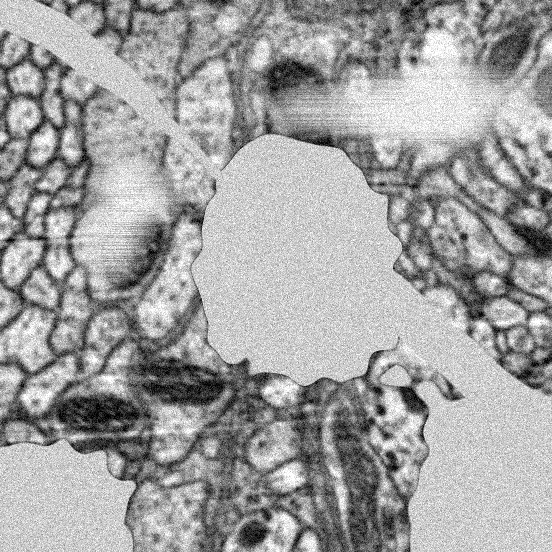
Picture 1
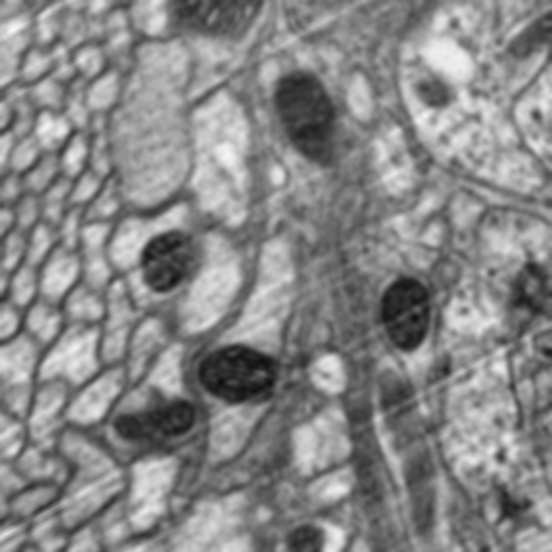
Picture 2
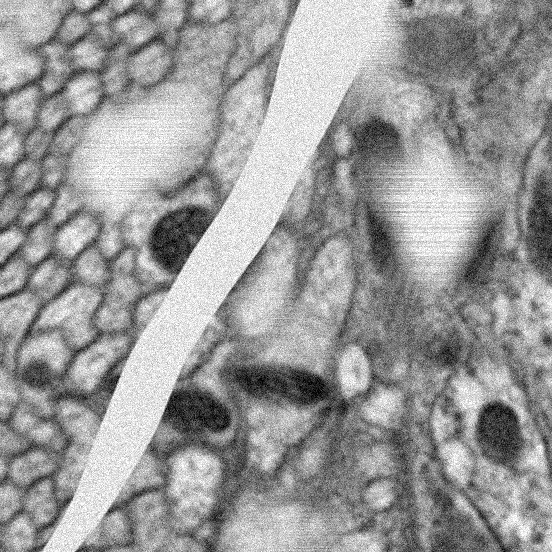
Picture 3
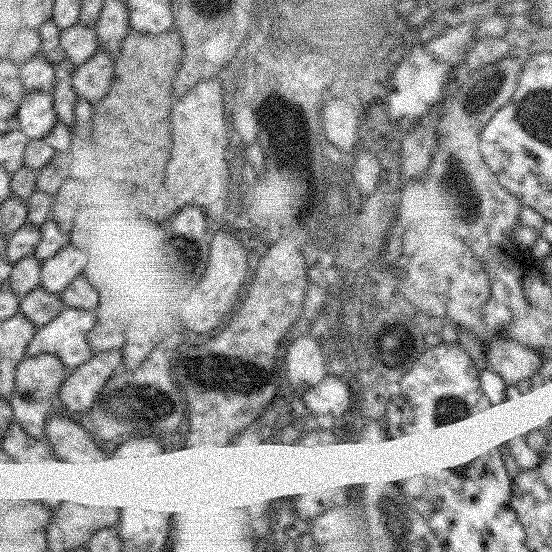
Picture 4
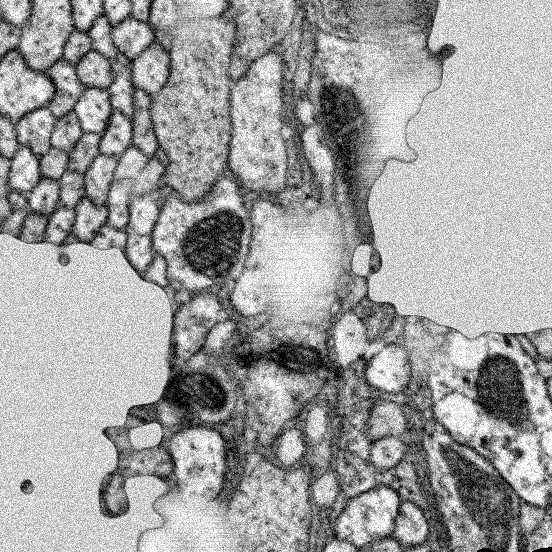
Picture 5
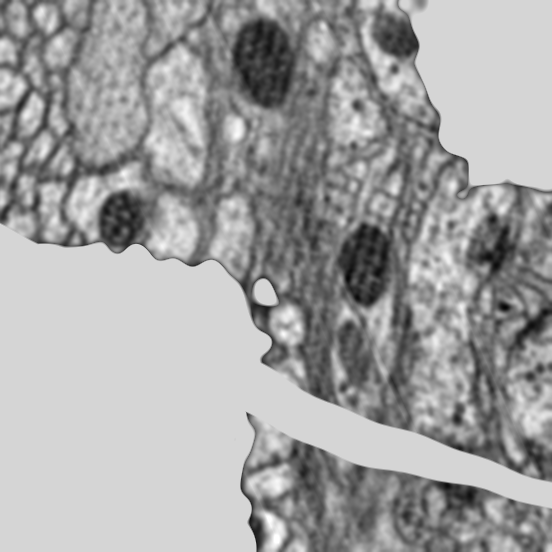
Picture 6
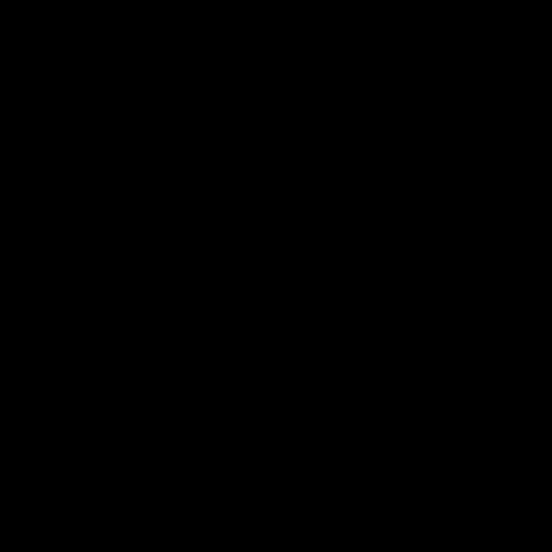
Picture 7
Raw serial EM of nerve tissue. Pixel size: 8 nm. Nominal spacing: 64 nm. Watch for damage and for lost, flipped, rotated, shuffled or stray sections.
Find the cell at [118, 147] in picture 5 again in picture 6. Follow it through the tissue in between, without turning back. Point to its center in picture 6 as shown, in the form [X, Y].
[29, 117]

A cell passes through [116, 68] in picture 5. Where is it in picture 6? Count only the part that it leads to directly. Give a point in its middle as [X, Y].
[30, 67]

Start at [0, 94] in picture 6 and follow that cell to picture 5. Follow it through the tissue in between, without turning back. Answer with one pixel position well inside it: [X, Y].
[93, 109]

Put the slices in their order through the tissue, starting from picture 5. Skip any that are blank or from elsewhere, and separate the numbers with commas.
5, 3, 4, 1, 2, 6

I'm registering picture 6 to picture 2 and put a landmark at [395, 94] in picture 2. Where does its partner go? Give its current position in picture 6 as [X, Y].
[357, 43]

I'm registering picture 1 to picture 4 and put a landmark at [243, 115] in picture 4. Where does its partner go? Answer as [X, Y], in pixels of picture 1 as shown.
[256, 88]

